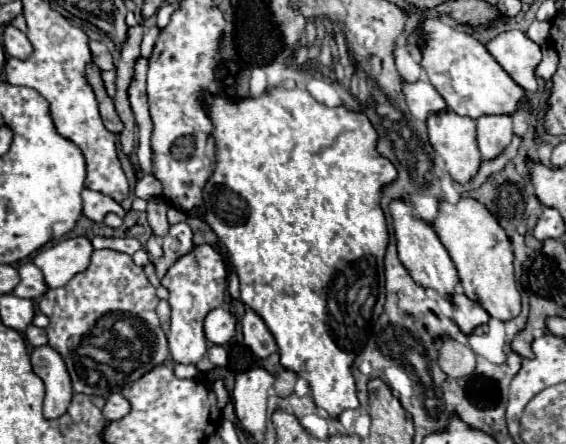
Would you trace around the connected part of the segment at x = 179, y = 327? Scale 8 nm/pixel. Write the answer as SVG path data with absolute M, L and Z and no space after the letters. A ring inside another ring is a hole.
M200 244L194 246L188 254L180 256L164 274L162 286L170 292L170 308L172 308L172 324L168 332L168 346L172 360L176 364L196 364L208 350L206 334L204 334L204 318L210 310L224 304L228 282L226 282L226 264L222 254L210 246Z

